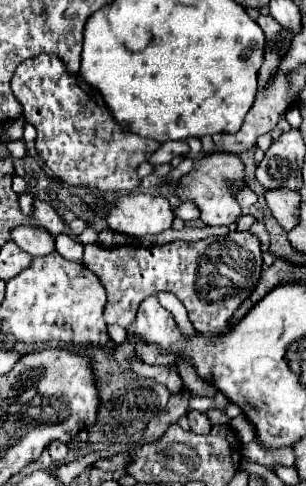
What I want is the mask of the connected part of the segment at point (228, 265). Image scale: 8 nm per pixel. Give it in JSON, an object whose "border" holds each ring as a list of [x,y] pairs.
{"border":[[[234,231],[228,235],[210,235],[200,241],[172,241],[146,249],[128,245],[110,249],[96,243],[84,245],[84,265],[96,273],[106,287],[106,323],[128,329],[138,303],[162,289],[174,293],[184,303],[196,331],[216,335],[226,329],[234,311],[254,291],[260,279],[262,253],[256,235],[250,231]]]}

